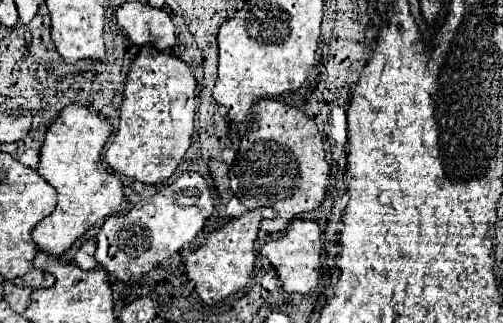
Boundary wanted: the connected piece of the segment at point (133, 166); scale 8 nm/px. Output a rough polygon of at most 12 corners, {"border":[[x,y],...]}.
{"border":[[144,45],[108,167],[166,181],[192,141],[196,79]]}

